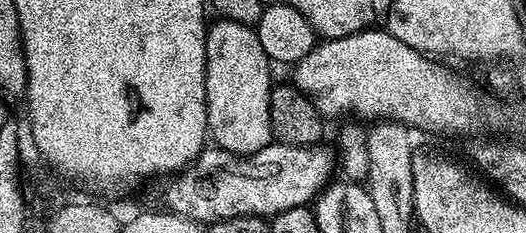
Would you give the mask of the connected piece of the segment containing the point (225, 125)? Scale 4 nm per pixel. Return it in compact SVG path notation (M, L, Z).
M214 20L205 30L205 102L208 136L219 149L246 154L259 151L273 141L269 92L274 78L269 78L271 62L259 43L252 25Z

